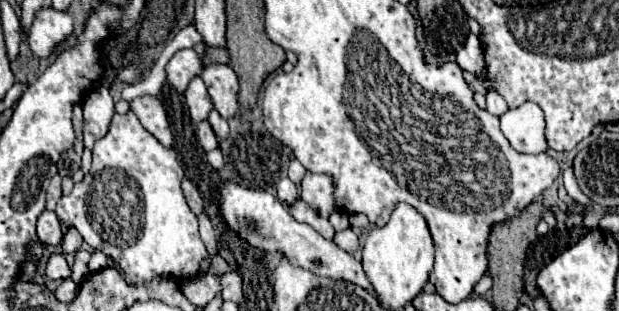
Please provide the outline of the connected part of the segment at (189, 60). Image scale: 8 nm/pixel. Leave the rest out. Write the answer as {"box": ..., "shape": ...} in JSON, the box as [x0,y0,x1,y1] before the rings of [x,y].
{"box":[167,50,203,94],"shape":[[[179,50],[173,54],[173,58],[167,62],[167,82],[173,86],[179,94],[183,94],[191,82],[193,76],[199,76],[203,70],[201,58],[195,50]]]}

